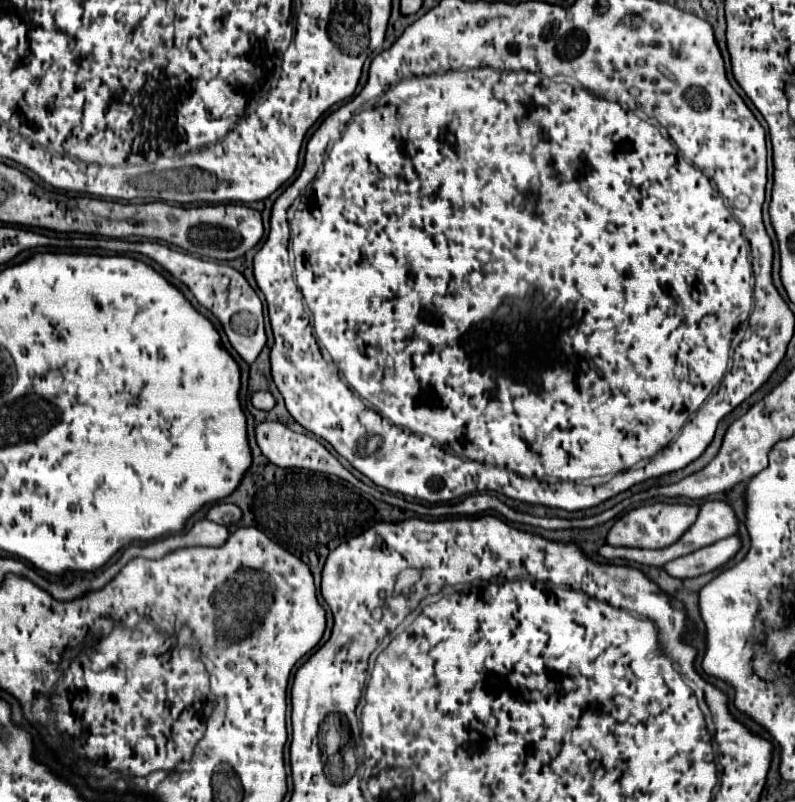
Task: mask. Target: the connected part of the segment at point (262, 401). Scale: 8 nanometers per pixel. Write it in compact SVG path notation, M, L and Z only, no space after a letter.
M255 392L251 396L251 404L257 408L257 410L271 410L275 406L275 398L269 394L269 392Z

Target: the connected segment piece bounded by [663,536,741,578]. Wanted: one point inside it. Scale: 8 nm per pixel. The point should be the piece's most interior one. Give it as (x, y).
(702, 561)

